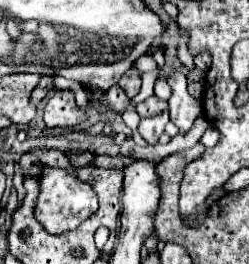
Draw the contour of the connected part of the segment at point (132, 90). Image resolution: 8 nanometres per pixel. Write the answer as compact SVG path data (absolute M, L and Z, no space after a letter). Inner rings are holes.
M132 67L130 71L124 73L124 77L120 79L120 89L128 95L128 99L132 99L134 95L138 95L140 91L140 83L142 83L142 77L140 77L140 71L136 67Z

